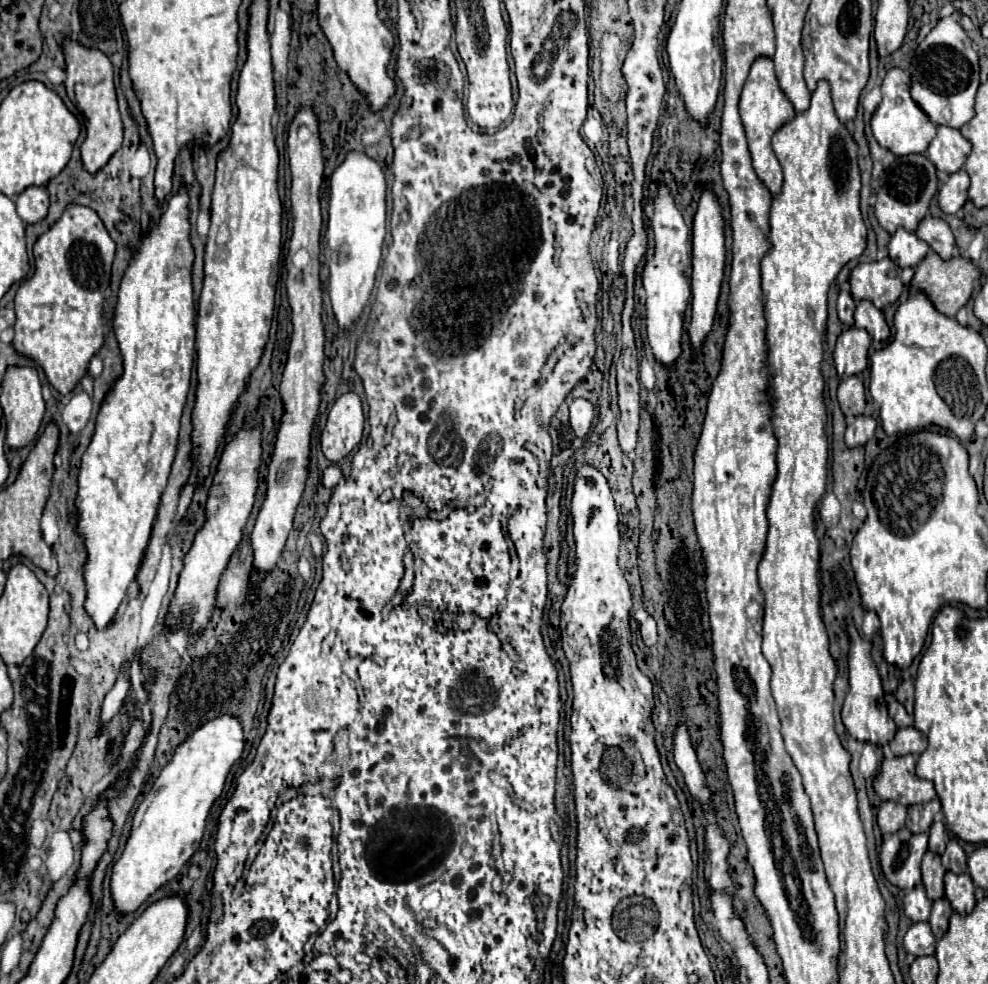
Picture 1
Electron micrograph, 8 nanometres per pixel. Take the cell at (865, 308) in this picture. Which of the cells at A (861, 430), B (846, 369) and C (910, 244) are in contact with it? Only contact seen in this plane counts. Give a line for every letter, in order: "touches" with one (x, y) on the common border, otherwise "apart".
A: apart
B: touches (864, 330)
C: apart

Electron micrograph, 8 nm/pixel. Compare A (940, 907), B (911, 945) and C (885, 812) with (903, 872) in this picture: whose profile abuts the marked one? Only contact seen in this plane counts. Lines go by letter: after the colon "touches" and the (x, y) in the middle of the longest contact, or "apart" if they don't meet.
A: apart
B: apart
C: touches (895, 831)

